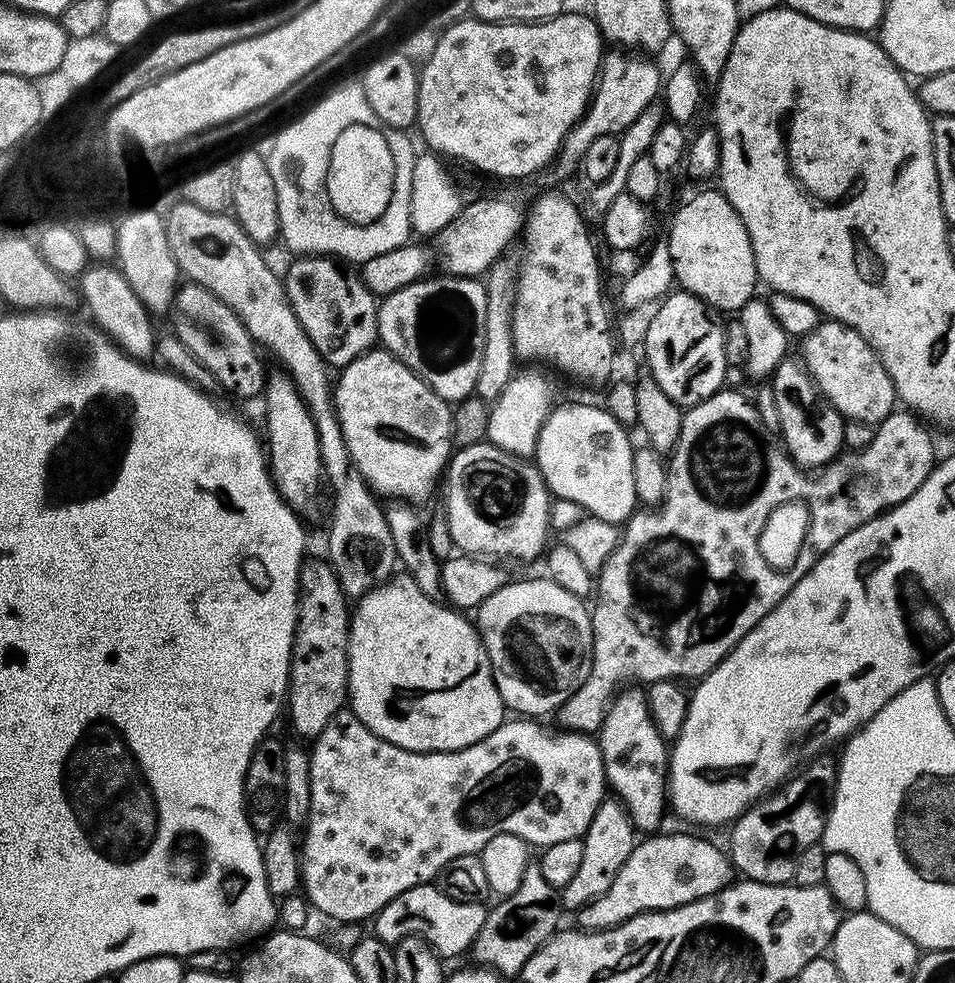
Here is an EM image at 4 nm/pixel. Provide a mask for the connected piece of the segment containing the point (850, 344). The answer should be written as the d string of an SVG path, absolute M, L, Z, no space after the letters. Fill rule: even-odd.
M825 319L799 341L799 359L820 389L820 395L848 420L861 420L877 425L891 414L898 404L896 387L878 354L853 328L837 320Z

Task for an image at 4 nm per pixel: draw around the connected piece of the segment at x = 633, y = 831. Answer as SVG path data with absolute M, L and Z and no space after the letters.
M605 798L594 811L593 821L582 837L584 845L582 846L582 862L578 865L578 871L574 878L566 882L566 886L559 889L558 899L569 913L575 914L580 911L582 906L602 898L606 890L614 883L614 878L618 878L618 870L626 863L626 858L634 850L638 843L638 831L632 824L624 805L616 798Z

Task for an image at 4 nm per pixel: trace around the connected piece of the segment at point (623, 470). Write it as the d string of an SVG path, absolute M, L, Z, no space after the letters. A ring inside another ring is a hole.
M580 402L555 405L539 431L534 463L553 497L558 496L562 500L582 506L585 513L600 521L620 526L627 523L638 506L633 472L635 447L627 434L627 427L605 407L598 406Z

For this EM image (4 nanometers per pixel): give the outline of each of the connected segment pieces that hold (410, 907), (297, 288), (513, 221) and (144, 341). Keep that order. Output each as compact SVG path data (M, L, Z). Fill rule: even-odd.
M435 883L419 884L394 898L374 917L374 934L382 942L393 946L407 936L419 936L441 958L460 956L471 949L474 938L482 930L488 917L488 908L483 903L456 901L450 898Z
M301 255L288 268L288 273L283 273L282 279L285 294L289 304L297 316L302 330L310 338L314 349L321 355L324 363L336 370L343 370L347 364L354 362L364 352L369 351L377 343L380 331L378 330L378 300L372 295L371 290L360 279L359 271L352 272L347 263L330 256L305 256Z
M484 196L481 200L472 200L463 205L460 213L454 218L454 222L450 222L450 226L446 226L434 237L434 252L438 257L440 264L445 273L449 276L471 276L480 278L491 268L492 263L501 259L505 255L504 252L508 248L508 243L512 239L519 237L522 232L522 225L526 215L526 204L520 200L515 200L512 196Z
M110 264L91 265L81 273L78 288L83 301L85 298L88 304L93 323L107 333L113 343L119 345L129 357L144 362L155 355L156 330L152 328L150 314L117 267Z

